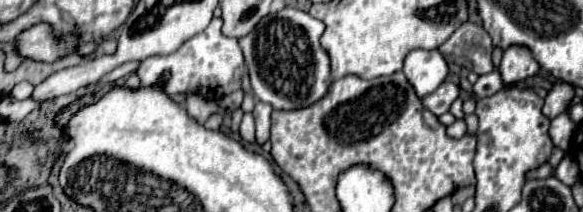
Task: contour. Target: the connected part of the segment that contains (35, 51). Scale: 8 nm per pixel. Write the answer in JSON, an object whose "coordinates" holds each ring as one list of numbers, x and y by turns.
{"coordinates":[[46,23,26,29,16,39,16,47,24,57,34,61,46,61,46,63,62,59,68,51,76,49,78,43,80,39,76,35,66,35,62,39,56,39]]}

